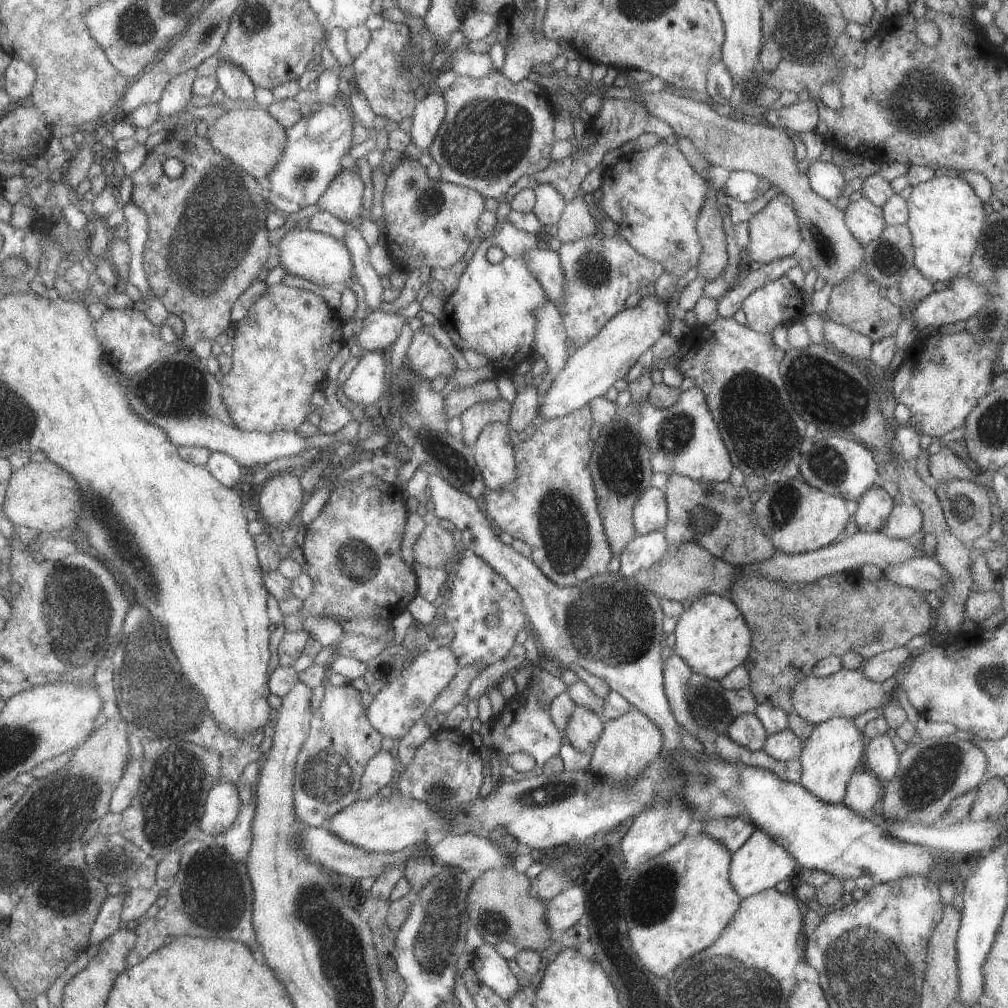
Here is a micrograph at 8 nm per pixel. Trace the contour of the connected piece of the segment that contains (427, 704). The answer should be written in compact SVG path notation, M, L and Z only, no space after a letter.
M449 646L431 648L419 654L415 660L409 662L409 666L401 674L391 676L389 684L377 696L373 696L373 704L369 706L369 718L383 736L391 736L393 740L405 738L409 730L421 722L425 712L431 714L433 702L439 698L439 694L447 690L447 686L459 672L461 672L459 660Z

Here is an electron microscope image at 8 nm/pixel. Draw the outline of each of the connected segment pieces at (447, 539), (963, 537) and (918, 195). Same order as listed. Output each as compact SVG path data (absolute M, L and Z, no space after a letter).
M431 522L421 532L421 538L415 544L417 564L425 564L427 568L447 568L449 560L455 560L455 540L453 526L445 522Z
M951 480L951 482L939 482L933 492L941 504L947 528L957 540L961 540L967 546L967 544L973 544L975 538L987 534L993 514L991 514L991 504L987 496L989 492L985 488L967 480Z
M939 176L913 186L907 198L907 228L913 242L913 268L933 284L947 284L947 280L957 276L961 266L971 262L979 242L977 236L983 234L983 222L983 202L961 176Z

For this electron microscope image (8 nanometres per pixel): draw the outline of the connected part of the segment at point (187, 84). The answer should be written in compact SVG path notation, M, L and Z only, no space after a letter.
M191 70L189 74L181 74L177 80L173 80L167 86L163 98L157 102L159 110L161 110L161 122L187 110L187 104L189 104L191 96L195 94L195 90L193 90L195 82L197 82L195 74L197 74L195 70Z

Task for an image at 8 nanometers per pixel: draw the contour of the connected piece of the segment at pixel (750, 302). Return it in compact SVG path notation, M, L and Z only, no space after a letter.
M779 276L777 280L753 290L741 302L741 310L747 318L747 328L771 336L777 326L789 328L805 316L805 298L787 276Z

